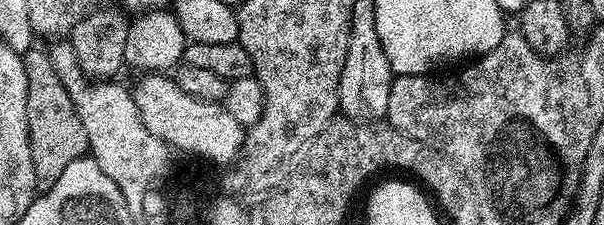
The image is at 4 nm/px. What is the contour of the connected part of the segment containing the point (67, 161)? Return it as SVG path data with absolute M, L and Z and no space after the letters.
M31 49L22 55L24 73L28 75L28 137L32 149L32 169L36 169L39 188L45 189L58 180L60 173L91 150L83 122L60 81L46 49Z

